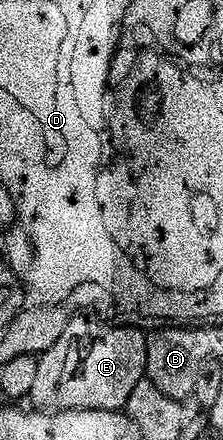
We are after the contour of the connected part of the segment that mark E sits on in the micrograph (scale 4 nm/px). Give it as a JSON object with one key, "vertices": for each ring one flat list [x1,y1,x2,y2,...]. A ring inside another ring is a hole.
{"vertices":[[74,316,71,320,71,324,68,325,67,330,62,334,57,334,54,337,54,346,49,348,48,351,42,353,38,357,38,371,36,373,35,386,31,389,29,398,32,405,36,407,38,411,66,411,66,410,112,410,112,411,124,411,129,405,131,400,131,392,135,392,135,384,146,381,147,378,147,352,149,351,149,338,147,337,144,329,136,326,122,325,122,324,103,324,100,327,97,326,85,326,80,316]]}

